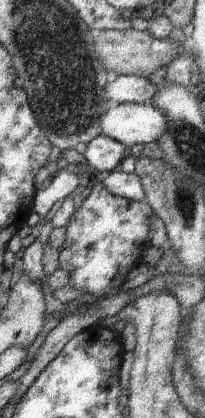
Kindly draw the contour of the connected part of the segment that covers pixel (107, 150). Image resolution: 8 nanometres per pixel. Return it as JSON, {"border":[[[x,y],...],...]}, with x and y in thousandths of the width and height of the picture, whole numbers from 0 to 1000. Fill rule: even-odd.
{"border":[[[488,321],[444,333],[424,344],[424,361],[405,368],[439,400],[478,409],[566,404],[605,380],[615,349],[580,337],[551,335],[512,321]]]}

